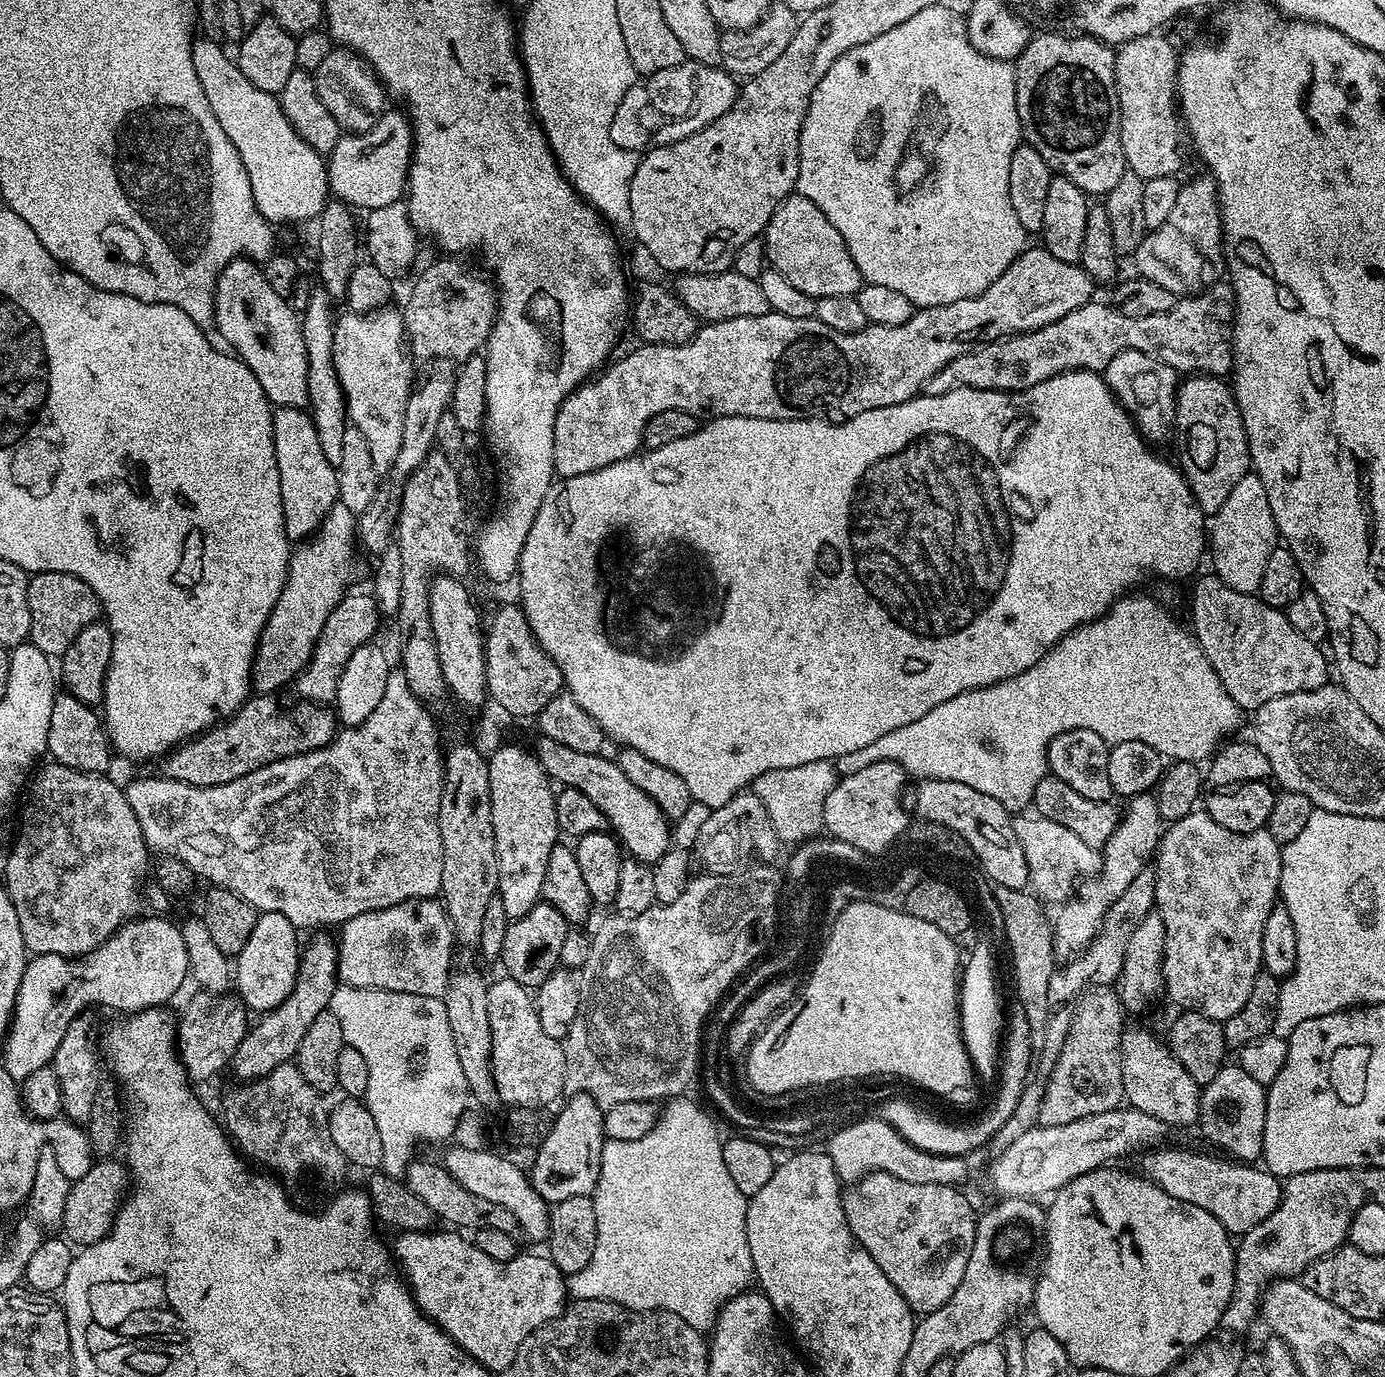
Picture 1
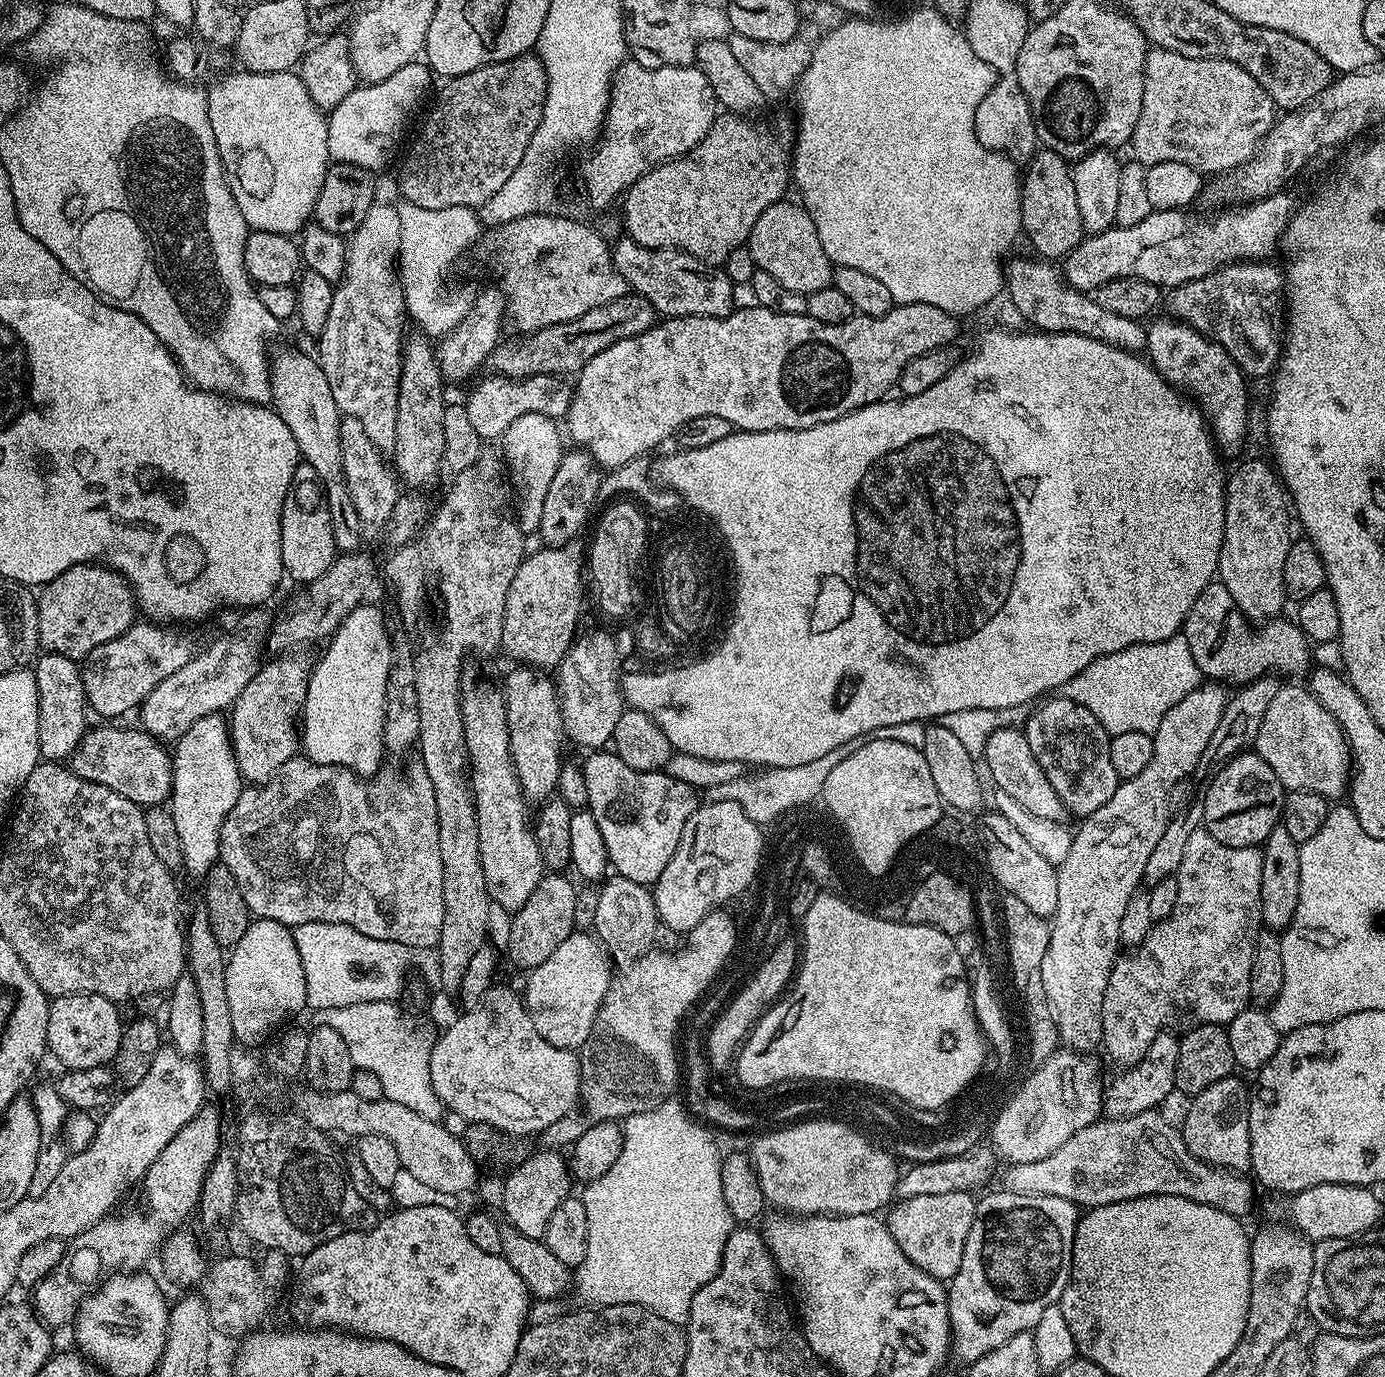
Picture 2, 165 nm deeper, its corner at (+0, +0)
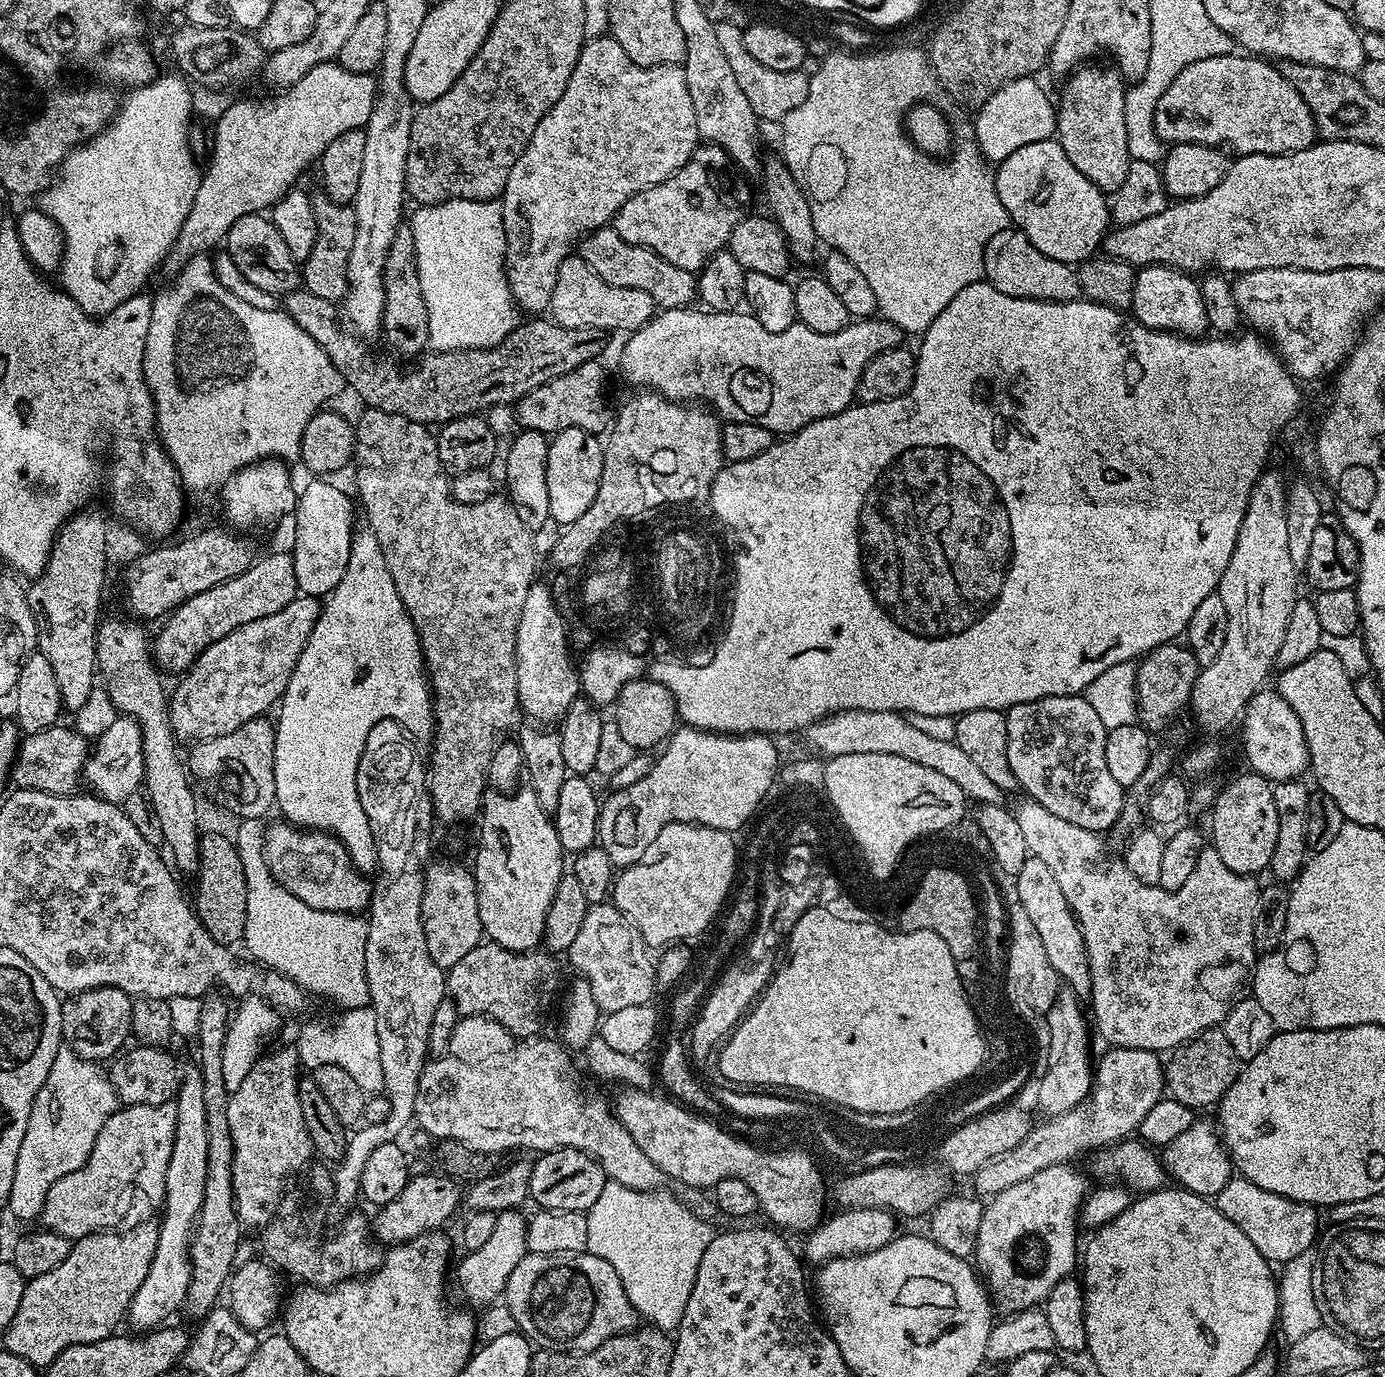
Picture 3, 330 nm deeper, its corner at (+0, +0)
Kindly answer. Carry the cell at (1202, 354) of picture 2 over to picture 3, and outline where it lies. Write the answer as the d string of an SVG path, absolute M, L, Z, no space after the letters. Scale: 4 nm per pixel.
M1146 264L1137 271L1130 312L1142 326L1175 332L1177 336L1200 338L1209 331L1206 306L1197 277L1165 264Z

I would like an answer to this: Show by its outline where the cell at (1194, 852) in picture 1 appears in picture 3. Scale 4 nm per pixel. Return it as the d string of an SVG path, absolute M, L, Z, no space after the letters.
M1024 798L1021 801L1020 805L1015 805L1014 811L1018 818L1018 826L1022 826L1022 834L1026 837L1028 851L1031 855L1042 858L1042 862L1046 862L1046 867L1054 873L1054 878L1058 881L1058 890L1062 890L1062 894L1066 894L1068 908L1076 915L1076 921L1080 923L1090 966L1090 982L1092 983L1090 993L1092 1012L1090 1008L1090 1016L1094 1021L1095 1031L1096 1028L1100 1031L1101 1038L1106 1042L1105 1045L1114 1048L1150 1050L1157 1054L1164 1054L1185 1044L1186 1041L1194 1039L1195 1036L1206 1030L1223 1025L1226 1014L1230 1014L1233 1006L1249 995L1252 971L1256 968L1258 953L1254 942L1254 924L1262 889L1260 884L1256 885L1257 877L1234 874L1234 870L1230 870L1230 866L1226 866L1226 862L1222 862L1222 858L1218 858L1218 850L1214 850L1211 846L1206 846L1202 850L1186 886L1178 886L1178 890L1173 892L1160 887L1159 884L1142 882L1127 870L1120 870L1116 876L1115 862L1104 860L1105 837L1101 833L1082 830L1082 826L1074 826L1074 822L1066 822L1066 818L1058 818L1058 814L1050 814L1050 810L1046 810L1046 806L1042 806L1036 800Z

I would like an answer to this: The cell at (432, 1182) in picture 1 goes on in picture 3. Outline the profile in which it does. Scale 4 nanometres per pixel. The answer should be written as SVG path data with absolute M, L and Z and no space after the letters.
M587 1250L561 1256L559 1260L554 1256L529 1252L510 1273L502 1300L507 1304L517 1329L533 1341L537 1349L550 1352L589 1352L602 1346L602 1342L610 1338L633 1331L638 1324L638 1313L626 1298L626 1290L622 1286L622 1278L618 1278L618 1270L614 1270L614 1266L606 1262L606 1258L598 1258Z

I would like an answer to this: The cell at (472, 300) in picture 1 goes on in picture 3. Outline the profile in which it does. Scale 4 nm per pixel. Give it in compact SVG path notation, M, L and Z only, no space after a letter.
M579 254L566 257L558 270L558 278L554 282L554 294L550 305L550 316L564 328L597 328L602 333L637 332L646 322L656 315L658 309L654 298L642 290L630 290L626 286L610 286L610 282L602 282L590 266L586 266Z

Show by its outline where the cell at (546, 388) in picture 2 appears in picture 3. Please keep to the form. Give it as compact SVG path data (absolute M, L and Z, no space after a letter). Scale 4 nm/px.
M599 359L582 362L582 366L527 392L514 405L517 425L529 432L545 434L555 434L571 428L593 434L600 434L600 431L603 433L609 427L610 416L608 420L608 400L604 397L604 368L600 363Z

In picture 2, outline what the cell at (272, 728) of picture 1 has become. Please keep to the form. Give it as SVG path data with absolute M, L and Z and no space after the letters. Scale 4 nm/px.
M89 727L82 742L72 751L70 767L78 778L98 782L98 786L110 786L114 794L122 794L122 798L130 798L130 802L160 806L172 794L172 757L155 736L136 728Z

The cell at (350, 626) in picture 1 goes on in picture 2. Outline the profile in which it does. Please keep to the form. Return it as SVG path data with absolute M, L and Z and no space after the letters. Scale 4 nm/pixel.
M292 650L287 654L277 655L277 660L261 663L258 674L250 678L246 690L238 694L238 698L230 709L230 735L234 758L238 762L238 770L241 777L249 785L259 786L271 780L279 772L286 762L290 762L297 755L301 747L300 728L304 703L306 702L306 690L308 689L308 677L312 675L313 657L308 657L304 650Z

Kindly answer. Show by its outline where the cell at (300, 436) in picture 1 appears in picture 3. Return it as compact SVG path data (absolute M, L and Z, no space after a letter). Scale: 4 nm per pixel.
M312 478L304 489L299 489L294 509L296 525L292 528L290 545L297 589L303 595L317 598L327 597L328 593L334 590L334 586L338 586L338 581L346 570L346 558L350 556L354 527L353 497L348 497L338 485L331 484L330 480Z

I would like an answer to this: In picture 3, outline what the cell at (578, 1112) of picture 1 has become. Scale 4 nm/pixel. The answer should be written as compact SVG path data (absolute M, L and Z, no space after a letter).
M520 1210L510 1212L497 1212L494 1222L494 1234L490 1234L488 1241L483 1246L478 1246L476 1252L468 1252L460 1260L460 1265L455 1265L454 1280L461 1294L472 1304L487 1306L499 1301L504 1294L504 1287L510 1278L510 1273L522 1262L522 1258L528 1255L528 1243L526 1242L525 1213Z

